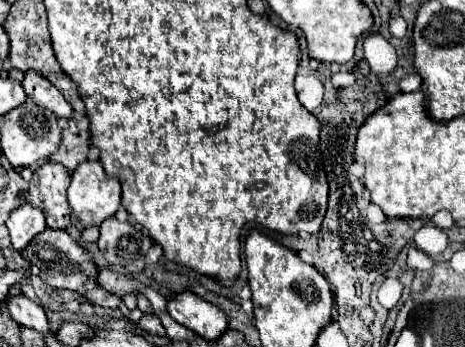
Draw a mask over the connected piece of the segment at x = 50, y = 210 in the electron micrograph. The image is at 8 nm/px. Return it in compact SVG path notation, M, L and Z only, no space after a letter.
M45 162L33 172L27 202L41 208L49 228L67 228L71 210L67 204L67 186L71 174L63 164Z

